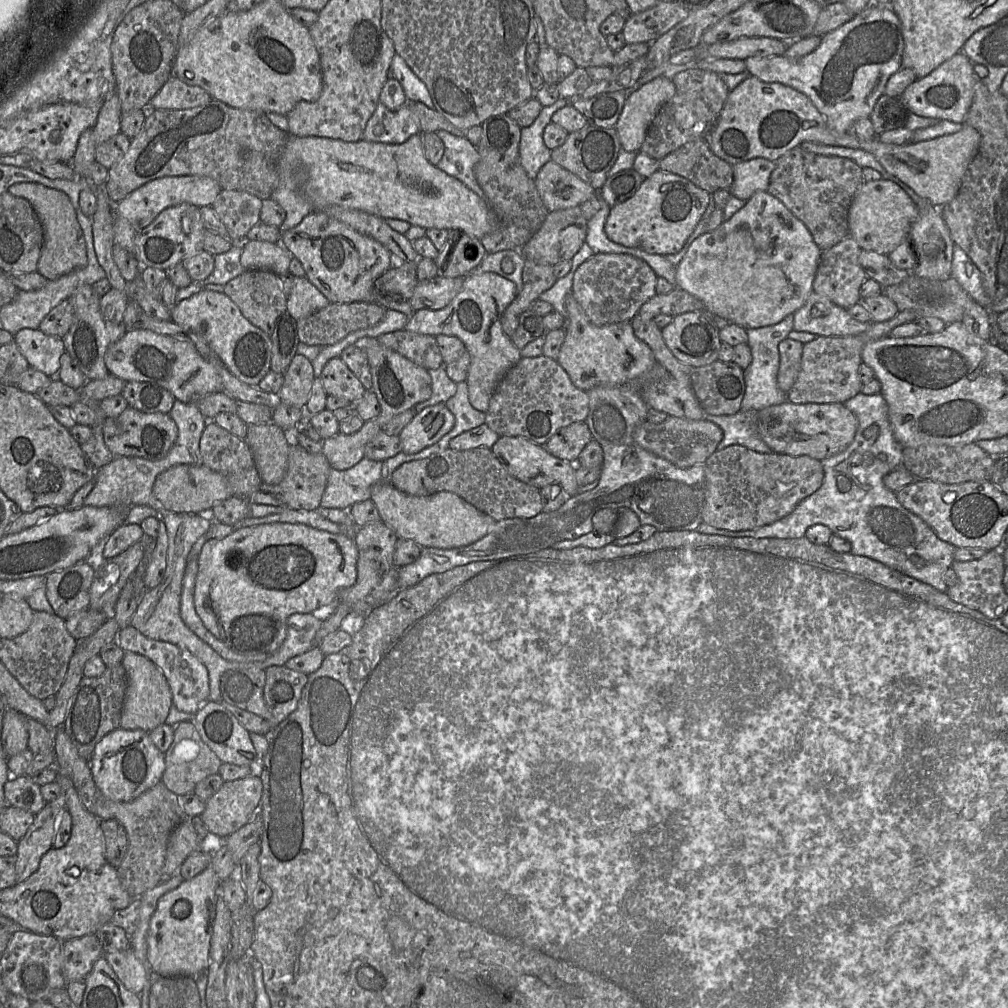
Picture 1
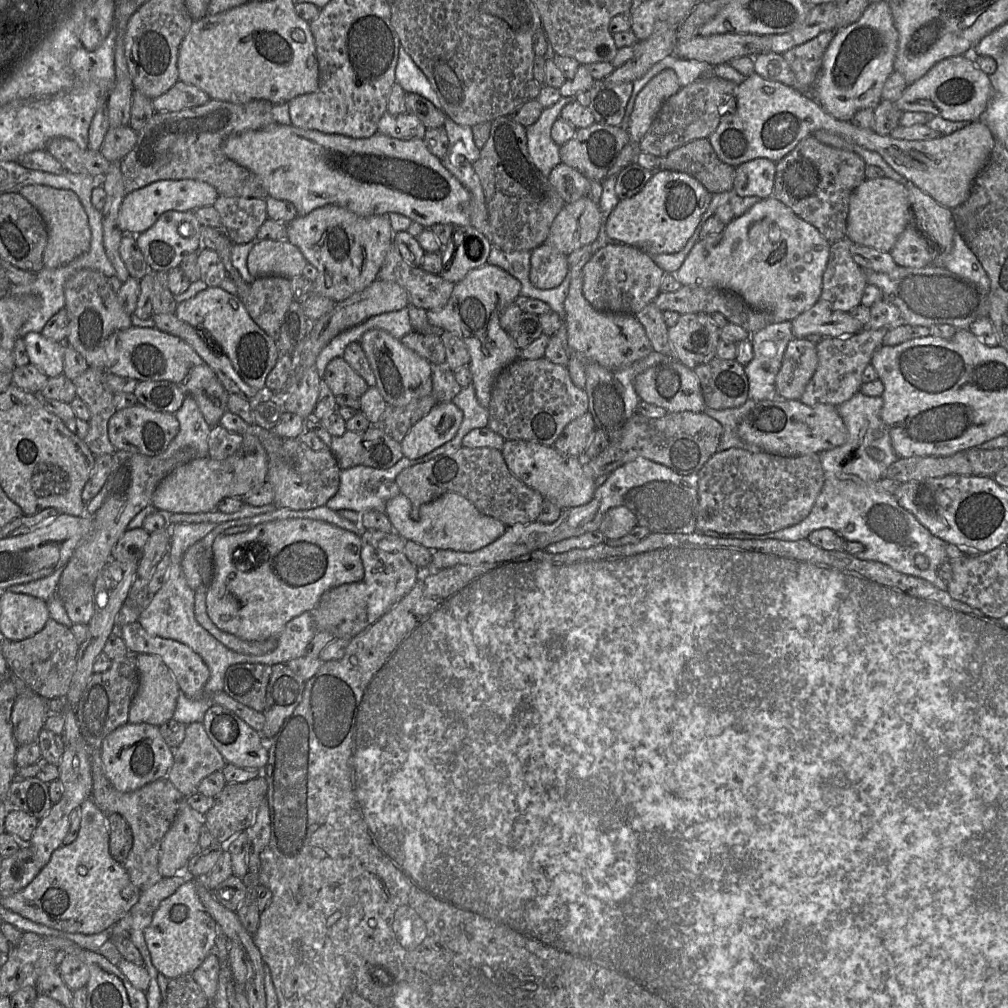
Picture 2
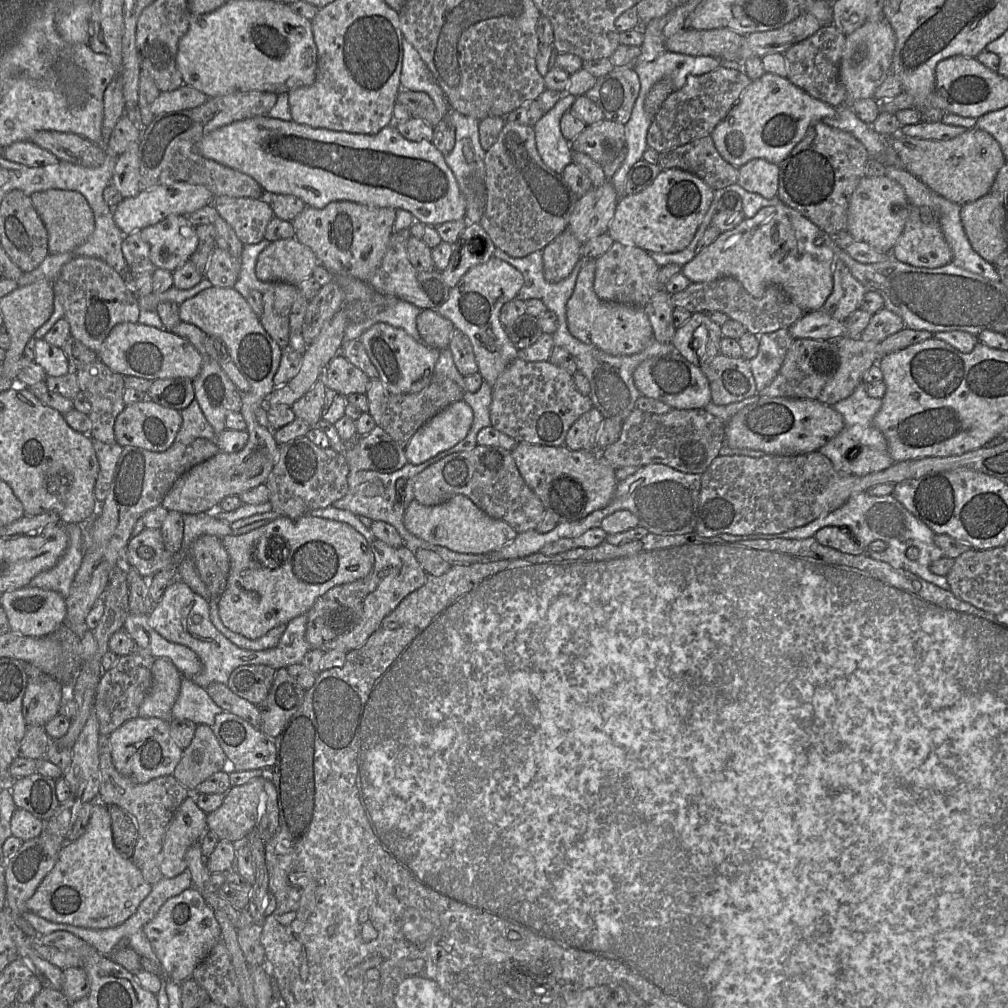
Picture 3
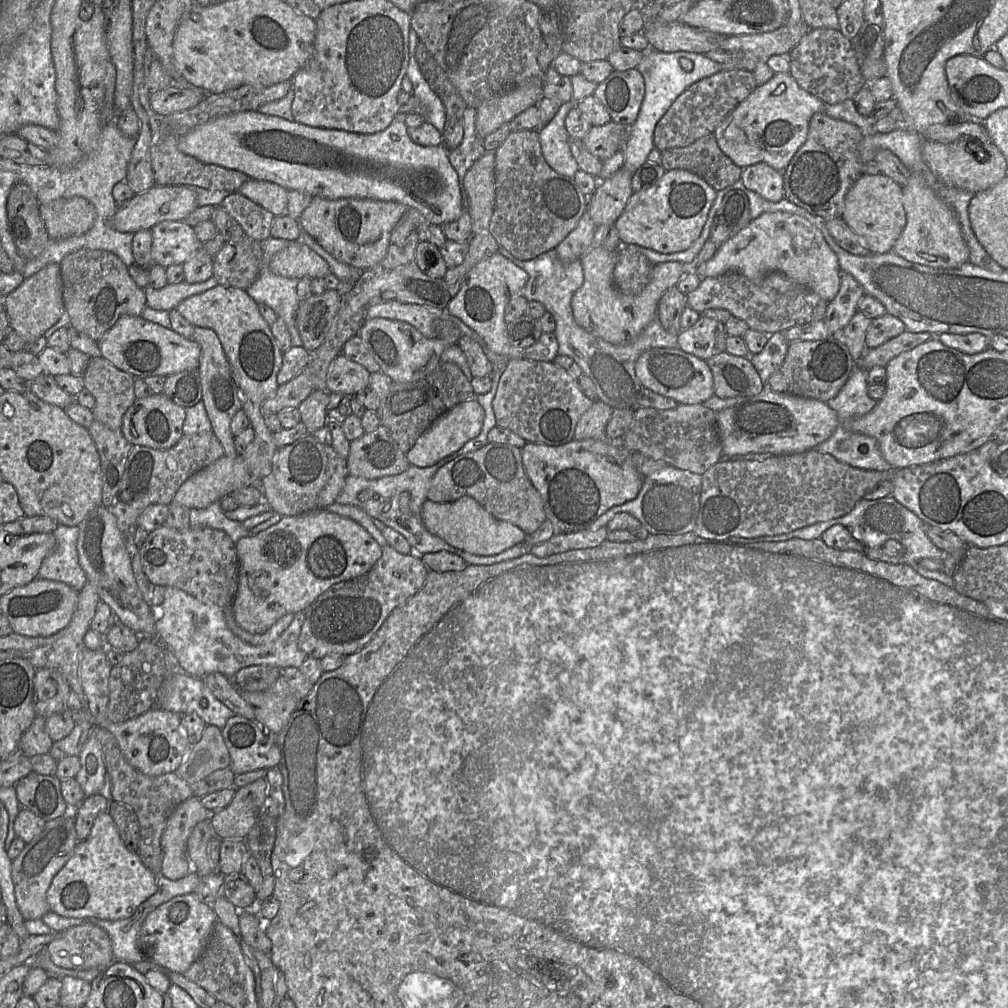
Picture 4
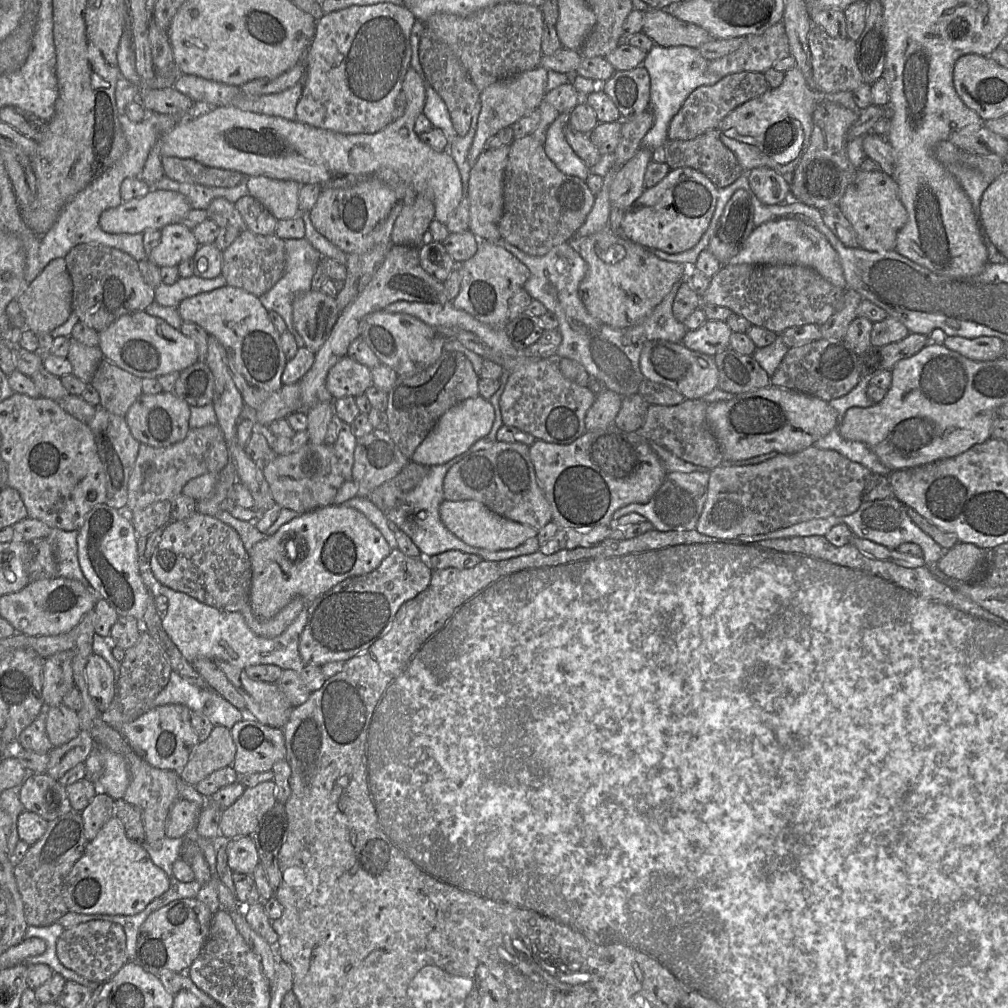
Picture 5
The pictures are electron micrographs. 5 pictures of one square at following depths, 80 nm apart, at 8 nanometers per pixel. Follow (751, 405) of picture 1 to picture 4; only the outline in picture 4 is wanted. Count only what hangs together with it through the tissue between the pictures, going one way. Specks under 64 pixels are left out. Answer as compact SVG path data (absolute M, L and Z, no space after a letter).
M775 332L769 335L761 352L750 355L750 361L764 384L784 362L789 344L784 332Z

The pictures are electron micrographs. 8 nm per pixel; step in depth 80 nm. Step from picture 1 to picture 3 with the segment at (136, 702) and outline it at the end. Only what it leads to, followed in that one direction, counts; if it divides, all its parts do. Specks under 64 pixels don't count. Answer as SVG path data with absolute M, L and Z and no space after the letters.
M155 658L151 673L152 685L139 708L138 716L170 721L174 719L172 707L179 694L182 675L166 658Z

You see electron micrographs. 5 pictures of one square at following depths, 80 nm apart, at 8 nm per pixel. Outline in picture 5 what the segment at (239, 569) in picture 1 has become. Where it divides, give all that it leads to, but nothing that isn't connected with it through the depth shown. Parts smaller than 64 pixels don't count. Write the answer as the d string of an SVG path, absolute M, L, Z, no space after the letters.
M332 504L301 513L282 525L274 534L257 542L248 552L252 568L249 597L252 612L259 619L270 619L296 597L311 603L346 578L373 571L391 550L379 529L353 507Z

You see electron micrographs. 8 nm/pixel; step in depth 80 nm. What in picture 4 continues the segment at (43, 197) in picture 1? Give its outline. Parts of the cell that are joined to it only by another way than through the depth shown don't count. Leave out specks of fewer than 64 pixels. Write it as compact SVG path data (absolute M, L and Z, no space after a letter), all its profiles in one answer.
M80 196L61 197L39 204L40 216L50 239L60 240L86 233L94 224L94 206Z

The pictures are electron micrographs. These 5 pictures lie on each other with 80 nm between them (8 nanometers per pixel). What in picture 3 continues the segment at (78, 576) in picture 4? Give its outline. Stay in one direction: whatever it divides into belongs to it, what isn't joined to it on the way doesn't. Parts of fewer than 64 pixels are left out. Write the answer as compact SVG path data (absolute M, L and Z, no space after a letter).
M66 524L68 546L62 557L52 568L31 579L28 586L52 590L66 596L83 557L82 527L79 524Z

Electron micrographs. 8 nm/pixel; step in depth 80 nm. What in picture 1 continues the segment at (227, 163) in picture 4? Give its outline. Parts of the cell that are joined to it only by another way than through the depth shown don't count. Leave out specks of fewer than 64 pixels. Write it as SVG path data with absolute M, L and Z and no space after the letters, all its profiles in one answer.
M417 133L411 136L408 140L401 144L386 144L381 142L370 142L365 140L359 140L357 142L345 142L339 139L324 138L324 137L298 137L298 136L288 136L285 147L282 153L283 157L288 159L288 162L299 161L307 171L307 180L306 182L297 189L290 189L281 185L279 181L279 160L278 160L278 185L273 191L271 198L276 201L286 213L285 219L279 229L285 232L288 229L291 229L298 225L305 216L310 214L313 211L324 210L329 206L340 206L346 209L359 210L369 214L379 216L383 219L395 218L400 219L406 222L409 222L411 225L420 226L422 228L430 229L446 229L446 230L459 230L472 237L477 239L482 239L484 236L494 232L499 228L499 221L495 213L492 211L488 202L484 199L481 199L476 193L469 189L457 178L448 175L444 171L440 170L437 166L431 164L425 157L423 151L423 141L422 133Z

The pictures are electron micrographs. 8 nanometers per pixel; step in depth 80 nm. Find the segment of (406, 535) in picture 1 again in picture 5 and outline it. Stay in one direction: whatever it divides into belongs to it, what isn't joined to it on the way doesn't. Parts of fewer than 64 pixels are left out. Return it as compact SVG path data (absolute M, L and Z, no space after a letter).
M445 500L439 508L440 519L446 528L466 544L490 551L507 550L537 536L539 530L500 516L477 500Z

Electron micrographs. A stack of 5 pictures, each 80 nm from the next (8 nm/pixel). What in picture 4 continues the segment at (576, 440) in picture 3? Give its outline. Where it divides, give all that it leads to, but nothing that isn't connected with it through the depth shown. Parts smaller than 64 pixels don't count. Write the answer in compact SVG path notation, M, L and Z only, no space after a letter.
M595 400L584 412L575 428L574 440L598 439L605 436L605 429L613 413L609 405Z

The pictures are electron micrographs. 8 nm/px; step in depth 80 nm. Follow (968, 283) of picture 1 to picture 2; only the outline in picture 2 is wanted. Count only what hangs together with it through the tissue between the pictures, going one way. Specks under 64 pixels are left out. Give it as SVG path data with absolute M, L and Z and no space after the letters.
M956 231L951 252L943 258L943 267L989 290L989 278L975 254Z

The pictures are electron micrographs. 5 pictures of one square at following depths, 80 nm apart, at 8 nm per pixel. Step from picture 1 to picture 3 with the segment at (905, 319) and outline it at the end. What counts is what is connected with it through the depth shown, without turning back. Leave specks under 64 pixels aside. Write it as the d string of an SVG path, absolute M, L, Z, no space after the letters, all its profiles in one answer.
M843 336L836 343L840 356L839 368L817 398L819 402L831 406L849 397L863 382L871 366L877 364L877 344L880 342Z

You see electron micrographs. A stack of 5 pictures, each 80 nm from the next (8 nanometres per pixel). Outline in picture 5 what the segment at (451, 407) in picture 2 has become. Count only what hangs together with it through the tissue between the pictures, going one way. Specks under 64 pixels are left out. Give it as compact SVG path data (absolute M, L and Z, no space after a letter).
M480 395L469 398L441 416L431 432L417 447L410 461L428 467L444 464L486 436L491 431L494 420L495 410L489 400Z

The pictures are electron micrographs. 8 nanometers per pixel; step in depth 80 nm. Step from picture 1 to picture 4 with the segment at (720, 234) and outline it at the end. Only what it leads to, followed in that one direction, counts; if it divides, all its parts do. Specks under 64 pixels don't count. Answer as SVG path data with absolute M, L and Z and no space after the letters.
M765 212L751 220L732 238L719 247L707 262L692 265L701 277L715 277L737 271L751 281L761 281L770 272L780 272L801 284L827 302L831 302L840 288L840 267L836 254L821 232L807 219L787 212Z

